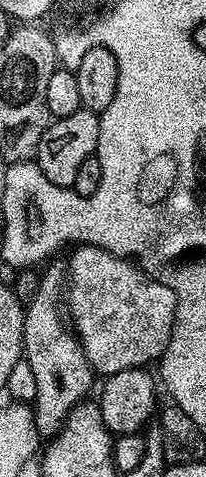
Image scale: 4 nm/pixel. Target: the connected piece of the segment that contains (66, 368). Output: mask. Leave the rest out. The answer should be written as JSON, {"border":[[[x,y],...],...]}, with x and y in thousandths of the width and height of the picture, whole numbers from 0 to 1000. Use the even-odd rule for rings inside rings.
{"border":[[[243,551],[199,579],[199,597],[170,625],[121,646],[121,717],[112,751],[150,759],[170,784],[180,836],[170,841],[170,893],[204,916],[252,916],[296,899],[296,889],[345,860],[417,836],[451,813],[461,782],[393,730],[350,686],[306,652],[306,623],[325,612],[325,570],[311,560]]]}

